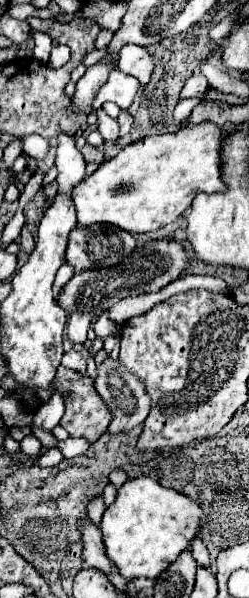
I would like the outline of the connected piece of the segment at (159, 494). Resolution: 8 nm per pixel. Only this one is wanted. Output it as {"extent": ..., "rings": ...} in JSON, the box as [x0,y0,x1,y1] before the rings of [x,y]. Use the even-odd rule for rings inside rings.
{"extent":[99,478,201,578],"rings":[[[133,478],[119,488],[115,502],[105,510],[99,528],[103,532],[107,556],[123,578],[157,578],[159,572],[187,550],[199,528],[199,518],[201,508],[187,496],[163,488],[151,478]]]}

